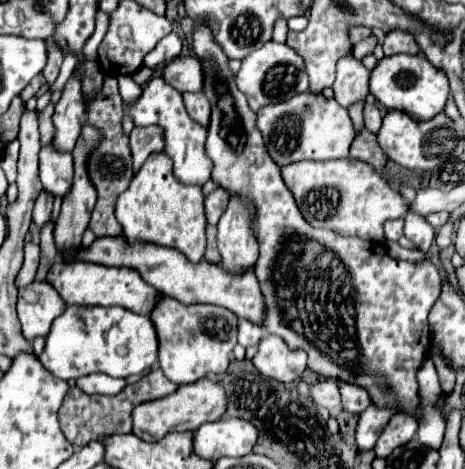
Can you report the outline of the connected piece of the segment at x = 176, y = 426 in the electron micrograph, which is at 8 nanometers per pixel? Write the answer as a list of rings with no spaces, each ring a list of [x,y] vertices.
[[[201,378],[193,384],[179,386],[173,394],[159,398],[157,402],[143,402],[133,410],[133,434],[143,438],[145,442],[157,442],[165,438],[165,434],[181,432],[181,430],[197,430],[205,422],[215,422],[225,414],[227,398],[225,390],[221,390],[219,382],[209,378]]]

